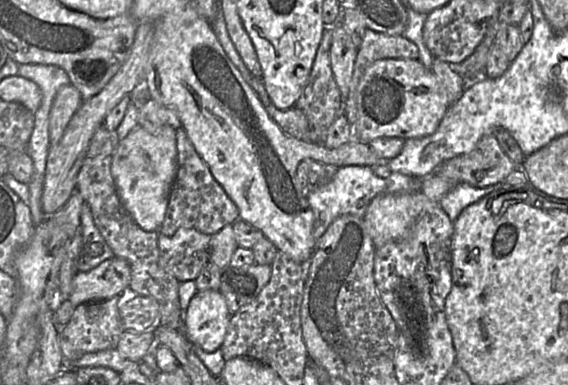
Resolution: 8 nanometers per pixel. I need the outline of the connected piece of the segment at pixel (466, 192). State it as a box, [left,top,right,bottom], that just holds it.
[440,183,512,223]

